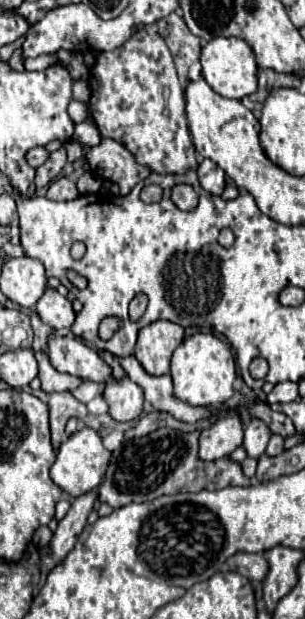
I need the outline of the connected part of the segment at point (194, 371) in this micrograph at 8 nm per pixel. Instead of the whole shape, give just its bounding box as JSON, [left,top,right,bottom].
[171,333,237,407]

